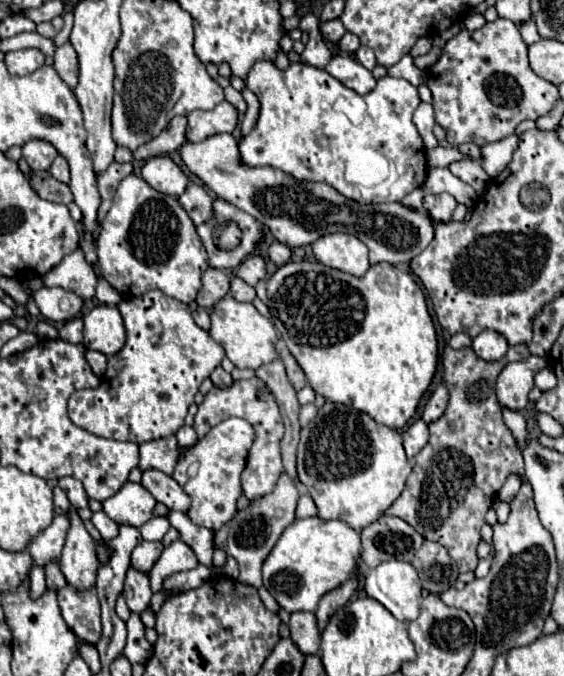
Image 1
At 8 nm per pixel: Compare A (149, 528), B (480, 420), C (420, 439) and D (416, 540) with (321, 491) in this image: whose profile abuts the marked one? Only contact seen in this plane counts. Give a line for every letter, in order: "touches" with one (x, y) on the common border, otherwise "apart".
A: apart
B: touches (400, 493)
C: touches (403, 446)
D: touches (372, 523)

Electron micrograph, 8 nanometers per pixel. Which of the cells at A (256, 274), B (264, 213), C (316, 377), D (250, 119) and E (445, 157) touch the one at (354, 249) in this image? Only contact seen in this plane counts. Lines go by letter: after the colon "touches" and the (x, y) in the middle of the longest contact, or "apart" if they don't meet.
A: apart
B: touches (351, 235)
C: touches (340, 269)
D: apart
E: apart

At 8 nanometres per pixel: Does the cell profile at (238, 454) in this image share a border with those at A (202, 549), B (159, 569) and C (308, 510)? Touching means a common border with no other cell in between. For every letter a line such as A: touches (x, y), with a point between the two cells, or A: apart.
A: touches (197, 524)
B: apart
C: apart

